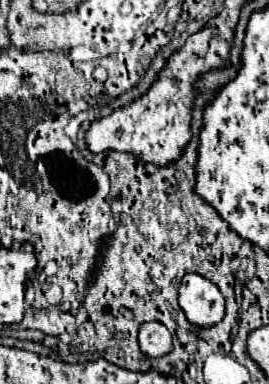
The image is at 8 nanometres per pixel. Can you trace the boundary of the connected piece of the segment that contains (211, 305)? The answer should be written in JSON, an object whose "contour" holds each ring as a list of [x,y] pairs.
{"contour":[[[196,273],[184,275],[179,285],[178,303],[186,319],[200,329],[210,329],[224,317],[224,297],[220,289]]]}

